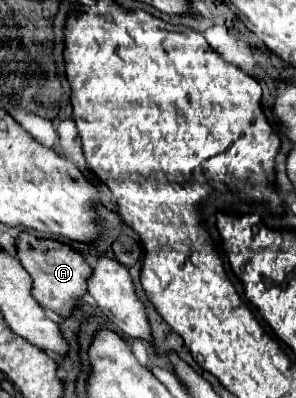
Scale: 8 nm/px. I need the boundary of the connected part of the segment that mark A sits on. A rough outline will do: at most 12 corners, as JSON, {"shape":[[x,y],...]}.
{"shape":[[30,234],[18,260],[34,298],[72,316],[92,268],[70,244]]}

